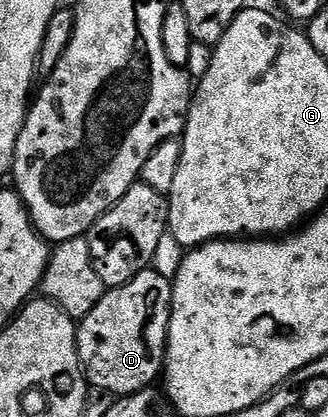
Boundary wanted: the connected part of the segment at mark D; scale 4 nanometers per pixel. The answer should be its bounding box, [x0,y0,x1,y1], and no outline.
[77,267,172,397]

